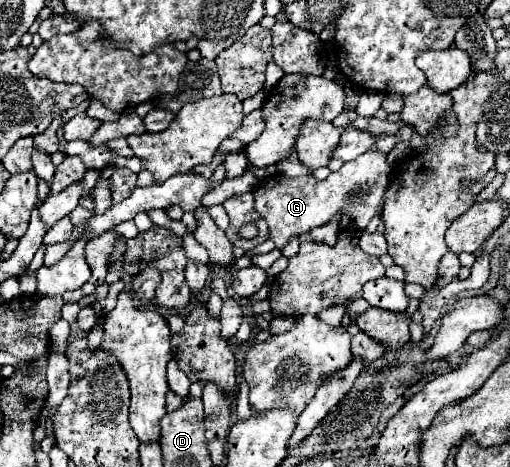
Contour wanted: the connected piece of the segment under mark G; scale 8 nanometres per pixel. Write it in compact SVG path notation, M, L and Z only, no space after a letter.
M372 149L358 159L344 163L340 171L330 173L324 181L318 181L314 177L292 179L274 175L254 189L256 211L268 223L270 239L278 249L284 249L292 237L308 233L318 225L326 225L328 219L332 219L336 213L348 215L352 221L356 221L358 229L364 229L374 217L376 209L382 205L390 171L392 167L386 163L386 155Z

